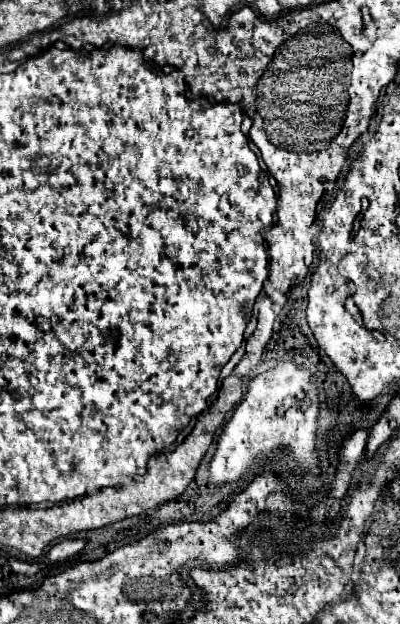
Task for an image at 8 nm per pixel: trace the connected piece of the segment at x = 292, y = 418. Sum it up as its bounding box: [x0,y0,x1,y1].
[210,361,318,485]

